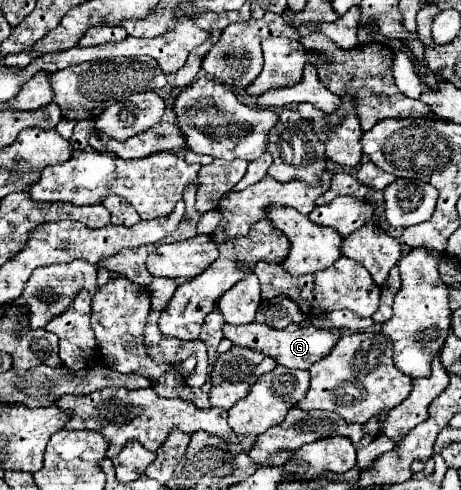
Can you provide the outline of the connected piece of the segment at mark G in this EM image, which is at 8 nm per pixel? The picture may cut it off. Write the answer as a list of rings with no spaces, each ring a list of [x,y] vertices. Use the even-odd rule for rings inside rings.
[[[250,323],[250,325],[224,325],[222,327],[224,337],[230,339],[234,345],[242,345],[242,347],[252,347],[258,351],[264,351],[268,357],[274,357],[280,365],[288,367],[288,369],[310,369],[316,361],[320,361],[322,357],[326,357],[332,347],[338,343],[340,339],[340,329],[318,329],[318,327],[302,327],[302,325],[288,325],[286,329],[272,329],[268,325],[260,325],[260,323]]]

